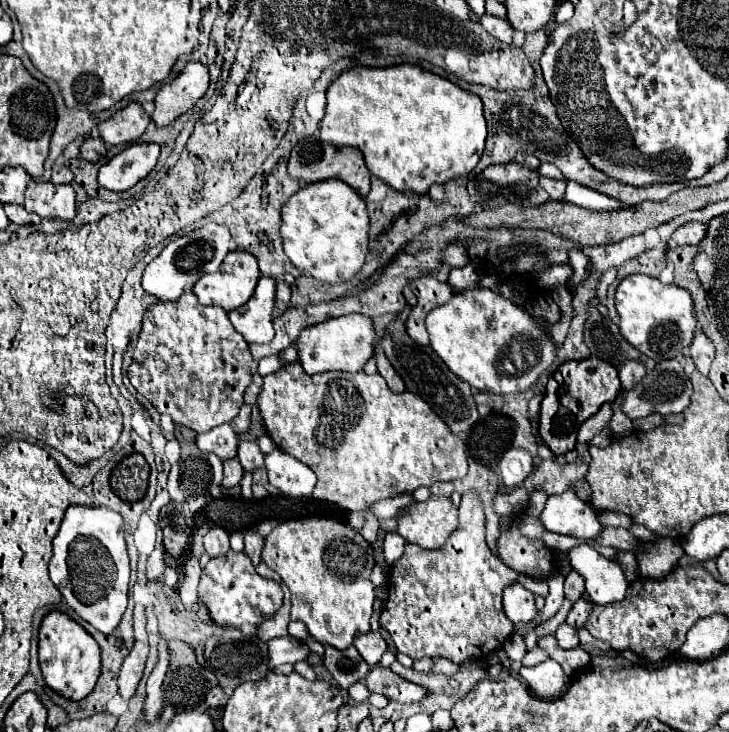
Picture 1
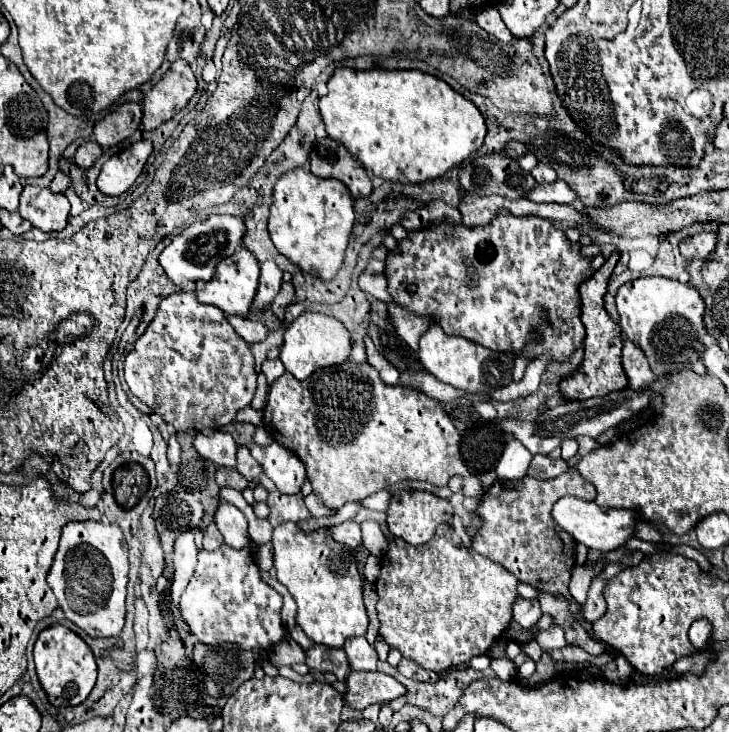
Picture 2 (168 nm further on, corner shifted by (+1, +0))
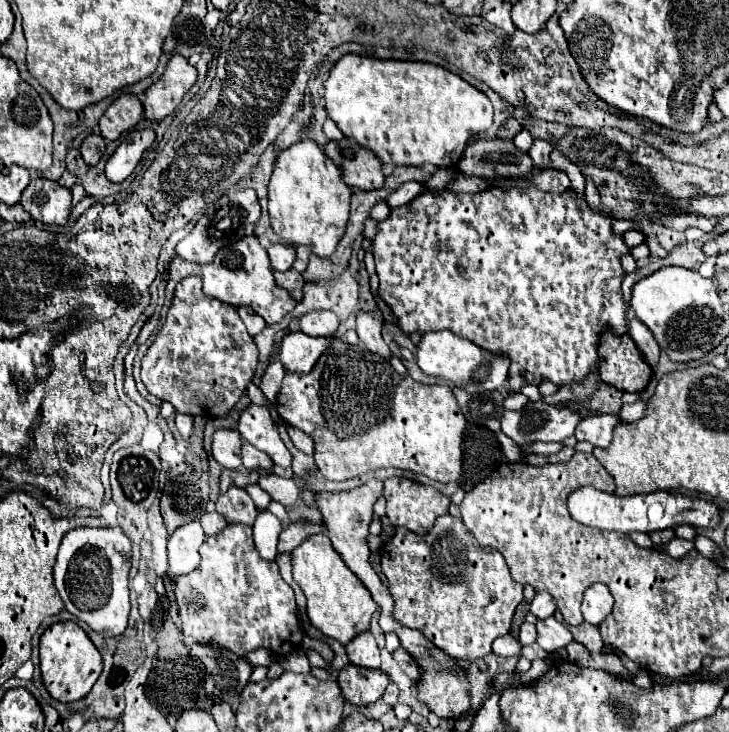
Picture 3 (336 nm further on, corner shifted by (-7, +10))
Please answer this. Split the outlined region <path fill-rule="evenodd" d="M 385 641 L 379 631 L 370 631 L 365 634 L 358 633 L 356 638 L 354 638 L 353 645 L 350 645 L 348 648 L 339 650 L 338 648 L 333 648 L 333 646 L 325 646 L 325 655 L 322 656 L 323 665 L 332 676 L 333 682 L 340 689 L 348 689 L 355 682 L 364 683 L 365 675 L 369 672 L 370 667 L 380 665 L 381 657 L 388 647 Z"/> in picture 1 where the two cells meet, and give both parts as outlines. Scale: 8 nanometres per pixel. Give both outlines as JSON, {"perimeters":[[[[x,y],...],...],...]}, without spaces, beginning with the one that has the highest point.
{"perimeters":[[[[377,632],[358,633],[354,638],[353,645],[358,654],[365,660],[366,665],[375,667],[380,665],[383,653],[387,651],[388,644],[383,639],[382,634]]],[[[354,645],[342,650],[333,646],[325,646],[324,649],[323,665],[340,689],[348,689],[355,682],[364,683],[370,666],[366,665]]]]}

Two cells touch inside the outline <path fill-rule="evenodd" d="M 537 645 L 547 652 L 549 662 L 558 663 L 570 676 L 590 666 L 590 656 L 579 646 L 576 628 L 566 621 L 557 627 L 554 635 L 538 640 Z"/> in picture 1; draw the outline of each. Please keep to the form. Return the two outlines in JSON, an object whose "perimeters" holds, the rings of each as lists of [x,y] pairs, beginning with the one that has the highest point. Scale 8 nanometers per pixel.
{"perimeters":[[[[564,621],[557,627],[554,638],[557,639],[557,645],[563,649],[571,649],[579,646],[577,630],[568,622]]],[[[547,635],[537,641],[537,645],[548,654],[549,662],[558,663],[570,676],[589,668],[590,656],[581,646],[571,649],[563,649],[557,645],[554,635]]]]}

